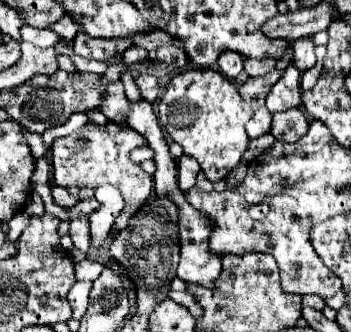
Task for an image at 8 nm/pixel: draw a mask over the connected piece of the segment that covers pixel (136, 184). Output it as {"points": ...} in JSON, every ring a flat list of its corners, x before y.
{"points":[[89,122,83,128,79,128,77,132,73,132,71,136,59,138,51,144,53,178,55,178,57,186,111,184,121,192,125,206,119,212,119,216,111,228,113,236,129,226,135,212,145,204,145,200,153,192,153,176,143,172,143,168,133,164,129,158,129,152,137,146,145,146,145,140,135,130,131,130,129,126,117,126,113,122,107,122,105,126,97,126,97,124]]}

